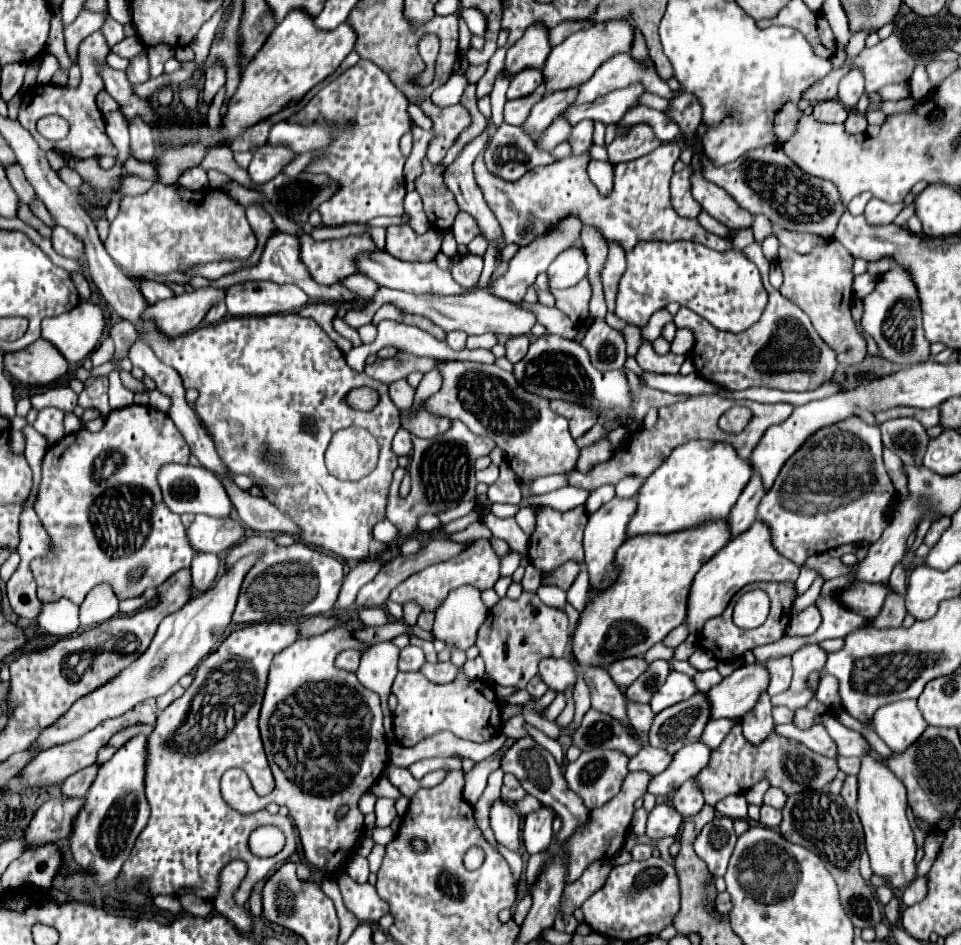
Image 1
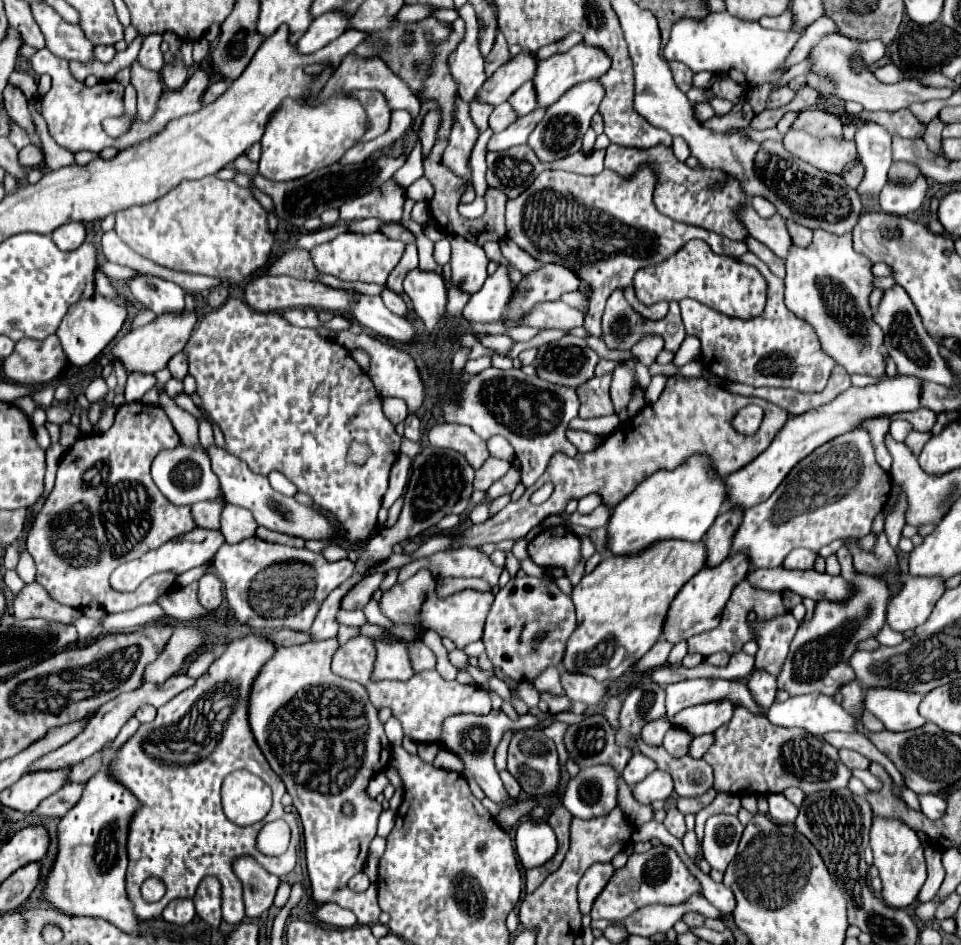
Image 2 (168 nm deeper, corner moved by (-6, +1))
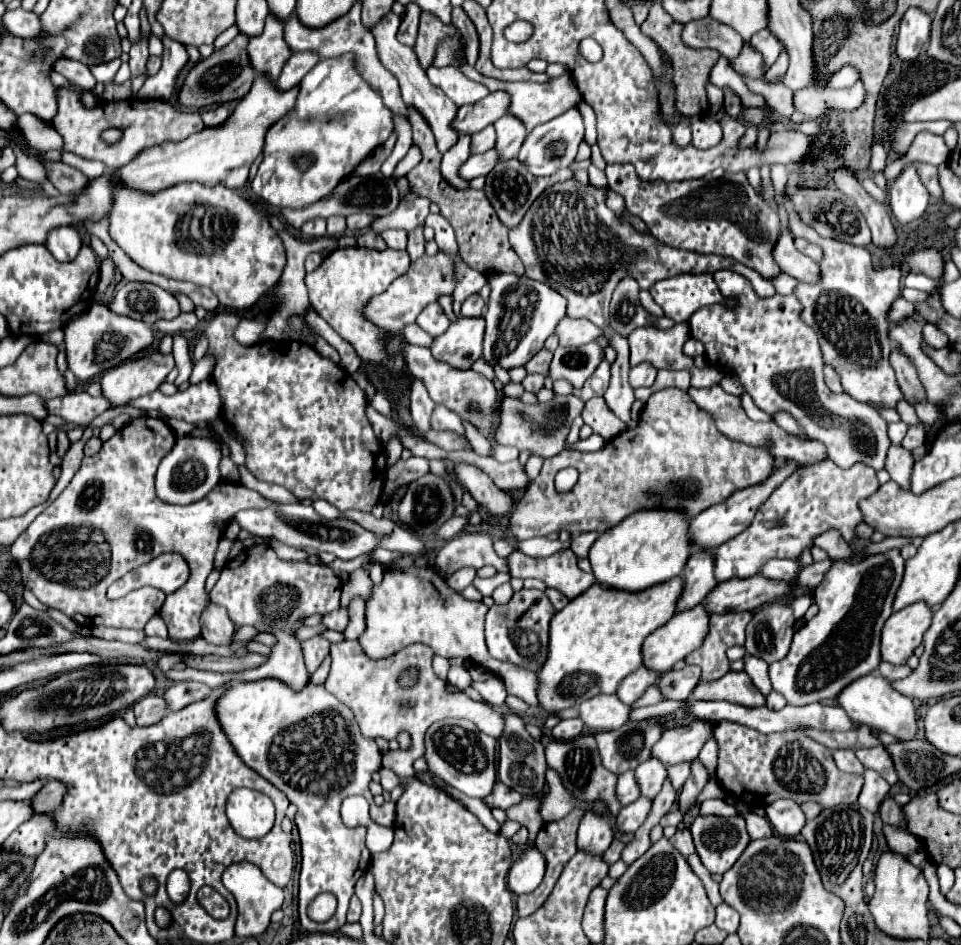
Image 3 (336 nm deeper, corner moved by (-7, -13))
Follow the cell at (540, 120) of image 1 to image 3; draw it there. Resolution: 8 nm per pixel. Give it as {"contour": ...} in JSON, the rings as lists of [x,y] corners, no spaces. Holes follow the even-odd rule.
{"contour":[[[495,148],[493,150],[487,150],[483,154],[475,154],[471,156],[459,170],[461,178],[465,180],[471,180],[471,178],[477,178],[477,176],[487,176],[493,166],[499,162],[499,154],[495,154]]]}

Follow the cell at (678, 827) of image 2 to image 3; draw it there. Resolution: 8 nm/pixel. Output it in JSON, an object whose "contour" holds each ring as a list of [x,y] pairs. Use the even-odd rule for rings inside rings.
{"contour":[[[679,830],[675,832],[675,836],[669,840],[683,856],[689,856],[695,852],[695,846],[693,846],[693,838],[691,838],[691,832],[689,830]]]}

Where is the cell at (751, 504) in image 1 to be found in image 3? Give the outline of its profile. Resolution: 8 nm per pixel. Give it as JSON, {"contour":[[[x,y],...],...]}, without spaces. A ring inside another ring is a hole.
{"contour":[[[695,550],[687,560],[683,578],[685,588],[677,602],[677,610],[689,610],[691,606],[701,604],[705,596],[717,586],[713,554],[707,554],[707,550]]]}

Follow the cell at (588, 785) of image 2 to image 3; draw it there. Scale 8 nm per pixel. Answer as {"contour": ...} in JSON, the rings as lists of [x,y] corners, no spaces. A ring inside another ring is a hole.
{"contour":[[[587,810],[579,824],[577,846],[579,850],[587,850],[591,854],[603,854],[613,842],[613,832],[607,820],[593,810]]]}

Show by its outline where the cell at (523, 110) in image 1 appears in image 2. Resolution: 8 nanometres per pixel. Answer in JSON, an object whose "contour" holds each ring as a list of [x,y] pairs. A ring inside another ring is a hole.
{"contour":[[[500,104],[492,110],[488,126],[492,132],[502,132],[502,128],[506,128],[506,124],[512,124],[516,120],[516,116],[510,112],[510,104]]]}

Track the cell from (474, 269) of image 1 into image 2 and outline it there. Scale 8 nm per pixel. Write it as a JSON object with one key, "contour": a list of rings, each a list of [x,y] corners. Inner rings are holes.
{"contour":[[[450,234],[448,240],[452,244],[452,260],[450,260],[452,284],[456,284],[462,292],[468,294],[478,292],[488,276],[486,274],[488,258],[482,246],[454,234]]]}

